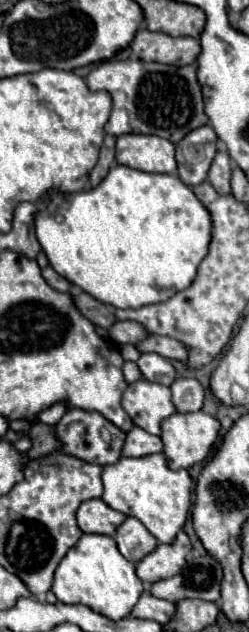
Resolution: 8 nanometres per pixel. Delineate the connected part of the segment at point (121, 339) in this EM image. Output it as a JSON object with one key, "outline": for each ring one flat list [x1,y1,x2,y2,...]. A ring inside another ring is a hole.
{"outline":[[116,321,108,329,108,337,118,345,122,345,122,343,132,343,134,345,134,343,138,343,146,337,146,331,136,321]]}

